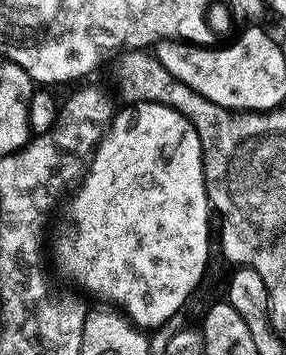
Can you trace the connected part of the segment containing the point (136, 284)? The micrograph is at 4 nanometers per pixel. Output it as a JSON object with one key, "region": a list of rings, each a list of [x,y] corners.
{"region":[[[135,102],[126,104],[115,113],[107,131],[98,143],[90,161],[77,183],[76,189],[69,195],[70,203],[66,206],[66,215],[58,222],[54,230],[54,262],[58,270],[66,278],[71,278],[82,290],[87,290],[94,298],[103,298],[103,303],[117,308],[125,314],[135,326],[146,332],[153,332],[164,325],[172,316],[183,313],[182,305],[189,303],[195,290],[203,285],[202,278],[210,266],[210,218],[212,207],[206,195],[206,181],[202,167],[202,149],[200,136],[196,136],[196,128],[180,112],[168,108],[159,102]]]}

